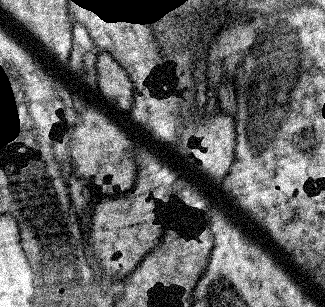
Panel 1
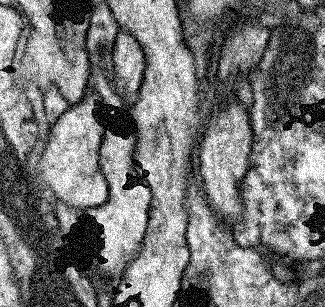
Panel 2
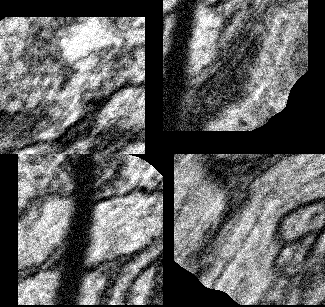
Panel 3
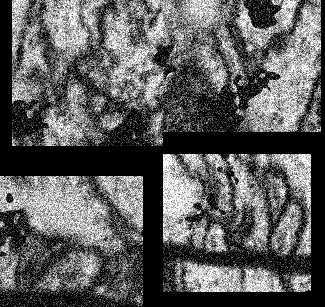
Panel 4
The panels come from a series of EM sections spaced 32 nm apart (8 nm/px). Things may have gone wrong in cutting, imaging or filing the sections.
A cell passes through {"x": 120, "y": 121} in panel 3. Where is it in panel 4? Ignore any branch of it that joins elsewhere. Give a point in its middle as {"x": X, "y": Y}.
{"x": 72, "y": 18}

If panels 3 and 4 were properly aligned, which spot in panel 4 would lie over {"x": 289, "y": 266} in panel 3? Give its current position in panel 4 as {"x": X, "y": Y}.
{"x": 272, "y": 179}

